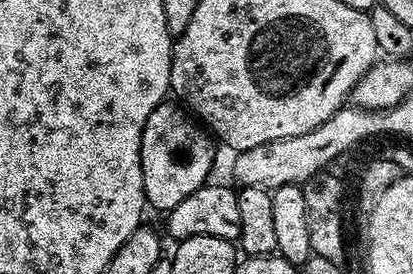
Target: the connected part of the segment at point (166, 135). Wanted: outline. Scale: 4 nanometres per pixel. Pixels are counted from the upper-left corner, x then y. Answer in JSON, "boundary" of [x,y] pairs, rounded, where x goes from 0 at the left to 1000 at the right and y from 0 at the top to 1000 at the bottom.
{"boundary":[[[395,369],[378,398],[368,398],[339,515],[339,602],[354,737],[385,777],[416,766],[436,748],[436,734],[446,734],[446,719],[455,719],[455,704],[475,704],[475,690],[499,679],[511,650],[508,620],[518,609],[523,540],[521,511],[458,416],[429,372],[412,372]]]}

